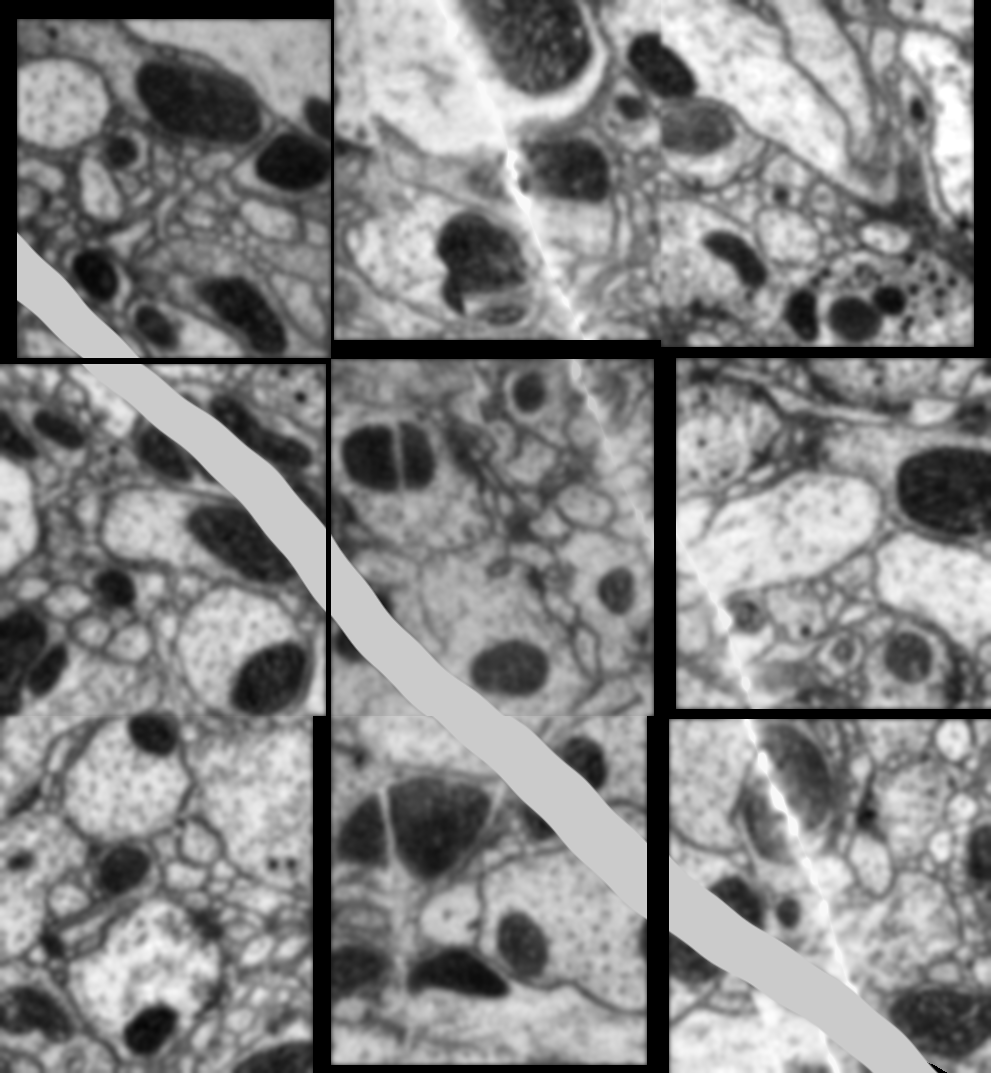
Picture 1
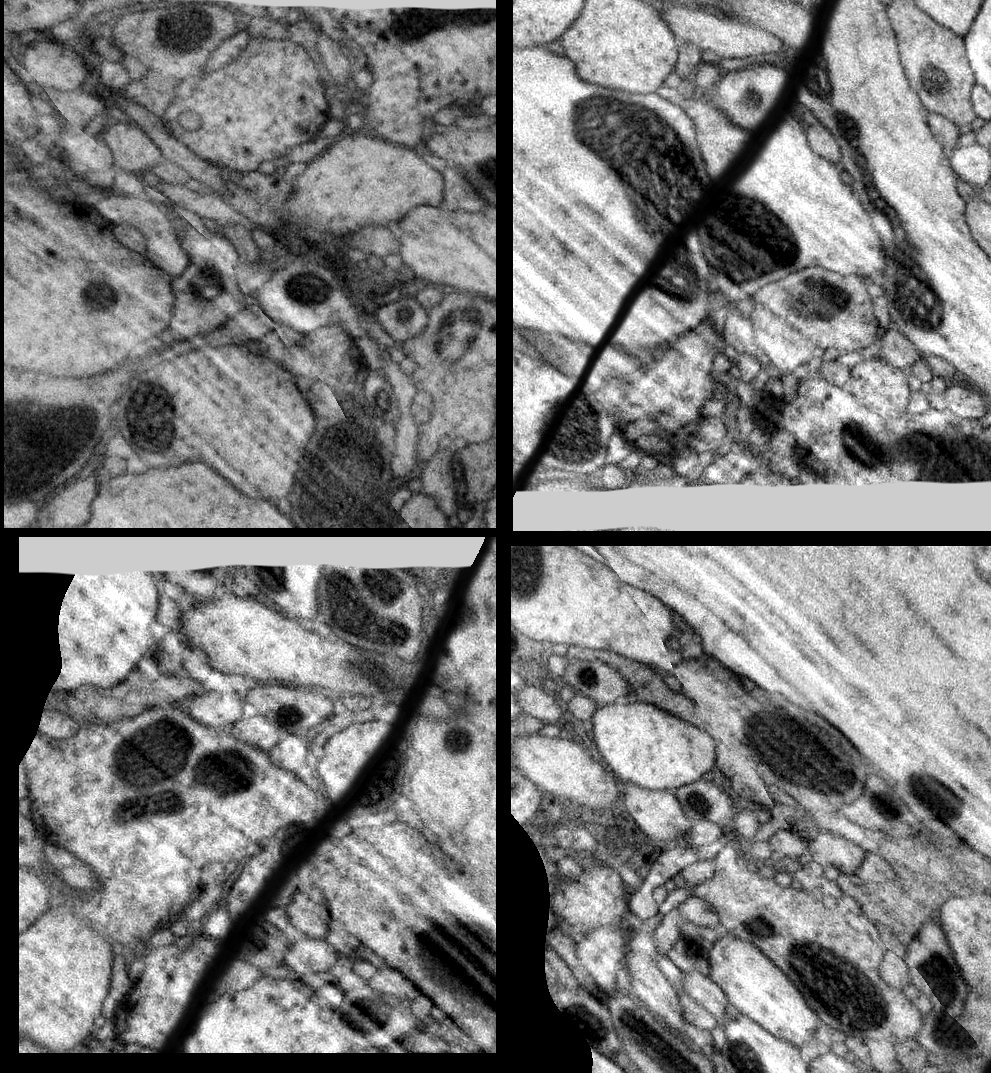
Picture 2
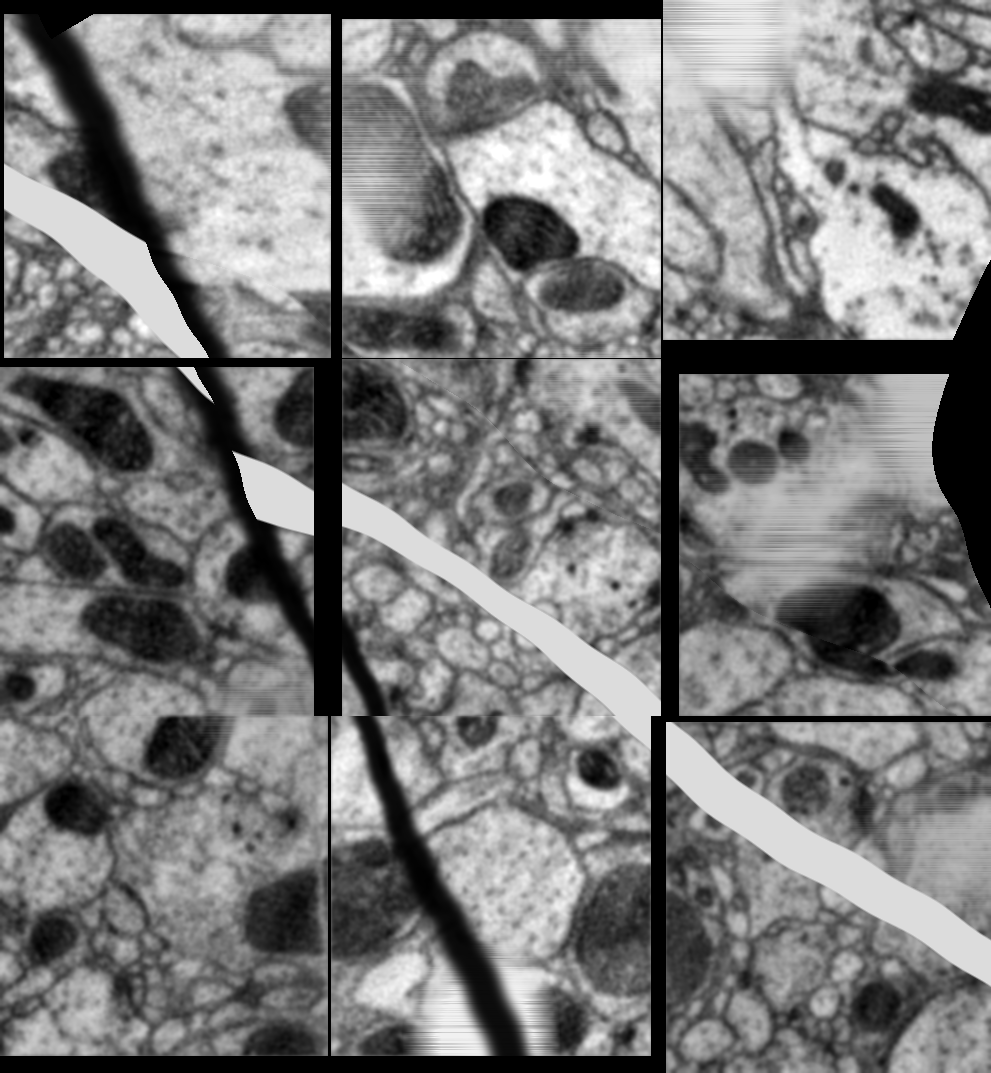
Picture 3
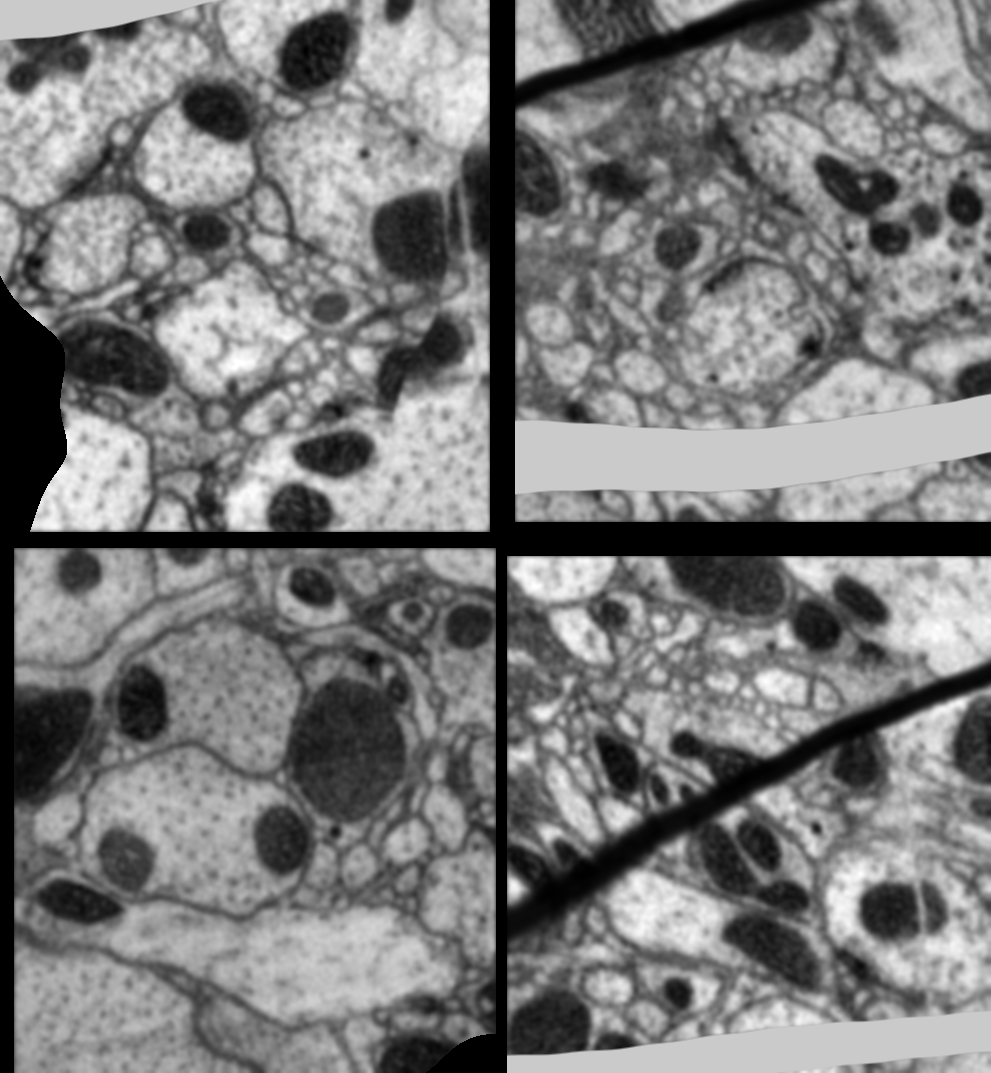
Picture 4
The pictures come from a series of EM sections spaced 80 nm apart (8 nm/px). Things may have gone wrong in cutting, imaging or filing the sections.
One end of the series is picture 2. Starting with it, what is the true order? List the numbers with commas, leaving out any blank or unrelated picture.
2, 4, 3, 1

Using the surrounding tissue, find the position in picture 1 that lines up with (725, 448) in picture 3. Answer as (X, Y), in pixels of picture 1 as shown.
(824, 303)

